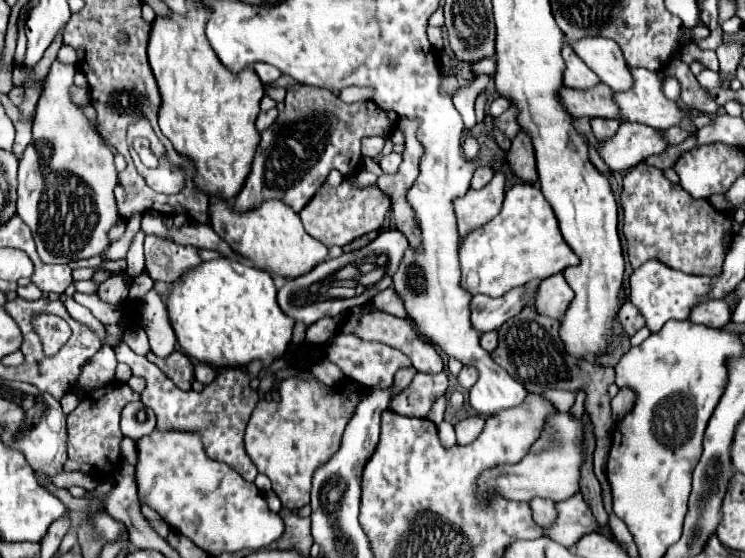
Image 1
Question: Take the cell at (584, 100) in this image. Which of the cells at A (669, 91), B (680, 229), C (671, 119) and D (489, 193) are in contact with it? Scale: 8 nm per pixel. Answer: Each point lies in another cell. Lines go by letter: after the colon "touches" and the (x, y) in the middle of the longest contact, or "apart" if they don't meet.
A: apart
B: apart
C: touches (617, 106)
D: apart

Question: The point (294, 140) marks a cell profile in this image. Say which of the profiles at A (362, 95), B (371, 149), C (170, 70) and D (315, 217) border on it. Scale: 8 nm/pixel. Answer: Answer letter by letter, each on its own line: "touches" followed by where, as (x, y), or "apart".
A: touches (350, 103)
B: touches (373, 136)
C: touches (250, 166)
D: touches (310, 199)

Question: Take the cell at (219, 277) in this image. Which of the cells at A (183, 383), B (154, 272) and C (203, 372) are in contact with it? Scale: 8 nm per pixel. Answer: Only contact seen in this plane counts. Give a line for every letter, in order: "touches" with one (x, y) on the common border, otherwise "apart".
A: touches (183, 352)
B: touches (183, 272)
C: touches (208, 363)

